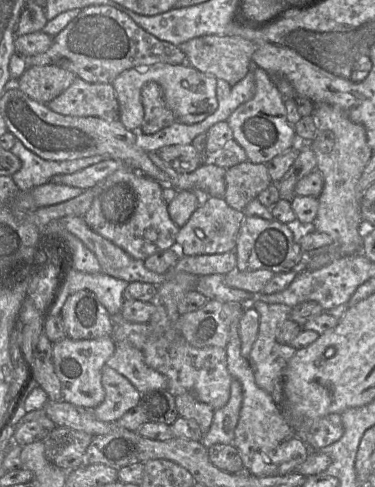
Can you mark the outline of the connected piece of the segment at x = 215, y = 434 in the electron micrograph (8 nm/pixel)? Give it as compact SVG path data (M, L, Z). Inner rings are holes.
M233 379L228 403L224 407L214 410L211 427L201 440L206 448L217 443L233 445L234 431L238 424L242 399L241 383Z

